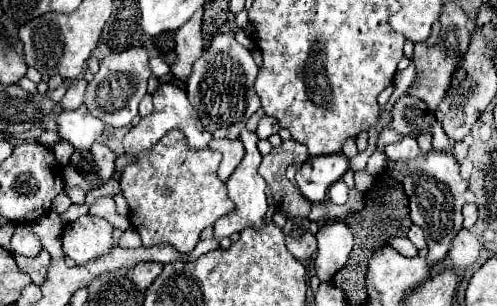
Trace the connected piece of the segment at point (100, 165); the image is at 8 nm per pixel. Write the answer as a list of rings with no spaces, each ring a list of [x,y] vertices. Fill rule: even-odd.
[[[95,142],[95,146],[91,146],[91,154],[93,154],[93,160],[97,164],[97,178],[99,178],[99,182],[107,184],[111,180],[111,176],[113,176],[115,154],[107,146],[103,146],[99,142]]]

